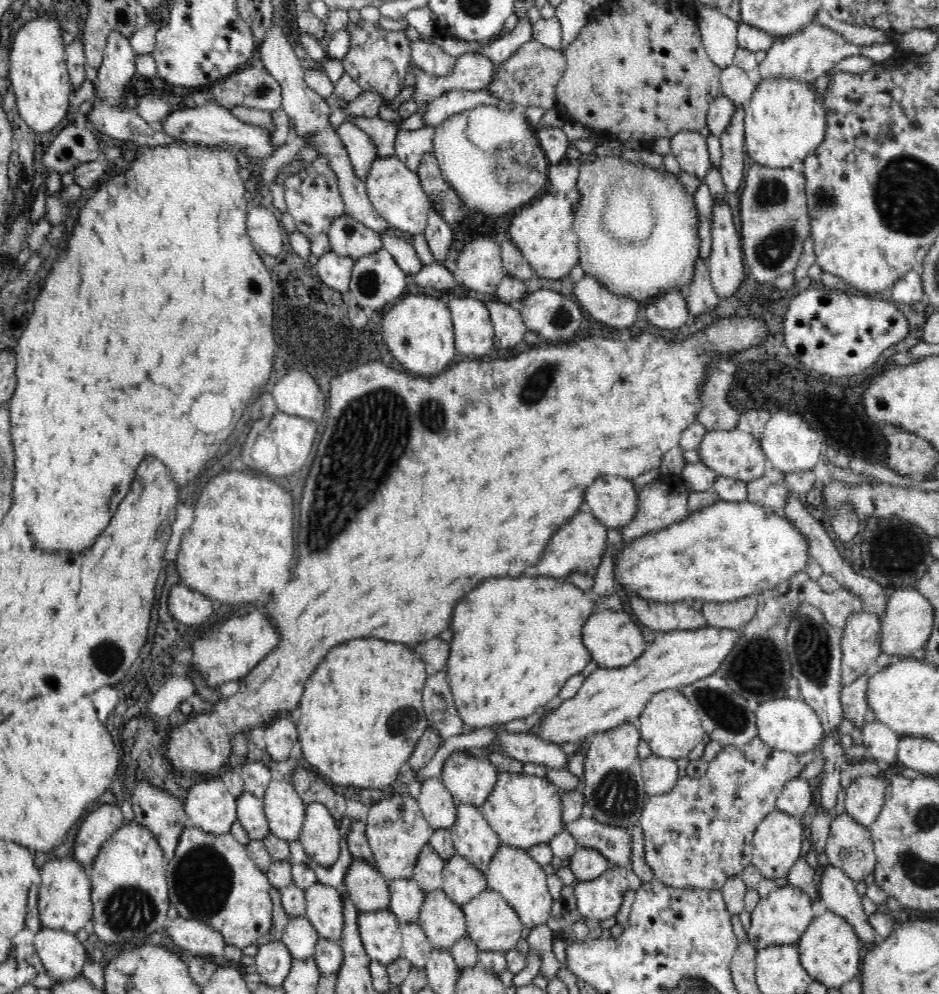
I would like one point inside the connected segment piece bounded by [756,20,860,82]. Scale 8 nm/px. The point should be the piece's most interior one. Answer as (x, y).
(810, 52)

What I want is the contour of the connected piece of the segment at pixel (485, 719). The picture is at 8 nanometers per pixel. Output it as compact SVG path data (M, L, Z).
M520 576L520 578L492 578L492 580L484 580L482 584L478 584L478 588L474 588L472 592L468 592L456 606L454 606L454 616L452 616L452 642L450 642L450 656L444 668L448 677L448 682L453 694L456 710L466 726L472 728L484 728L484 726L494 726L496 724L504 724L512 722L516 718L524 718L540 711L547 705L551 705L557 701L558 692L564 686L564 683L570 676L581 673L586 665L592 661L590 652L586 650L585 644L582 644L583 624L588 620L588 616L594 612L594 604L592 600L578 590L575 585L566 581L564 578L528 578L528 576Z

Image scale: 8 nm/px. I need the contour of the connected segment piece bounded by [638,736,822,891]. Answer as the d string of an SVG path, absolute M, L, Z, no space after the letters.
M756 736L742 746L721 744L721 751L709 762L707 771L698 778L679 778L668 792L645 796L644 809L639 819L644 834L646 863L654 873L654 879L676 889L718 890L733 877L742 876L753 858L753 837L762 820L776 809L780 791L789 780L798 777L800 771L821 752L818 745L808 752L794 754L770 748Z

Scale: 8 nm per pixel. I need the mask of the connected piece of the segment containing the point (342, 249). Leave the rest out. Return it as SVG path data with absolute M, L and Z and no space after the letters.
M350 215L338 216L328 230L329 250L354 260L383 248L382 237Z

